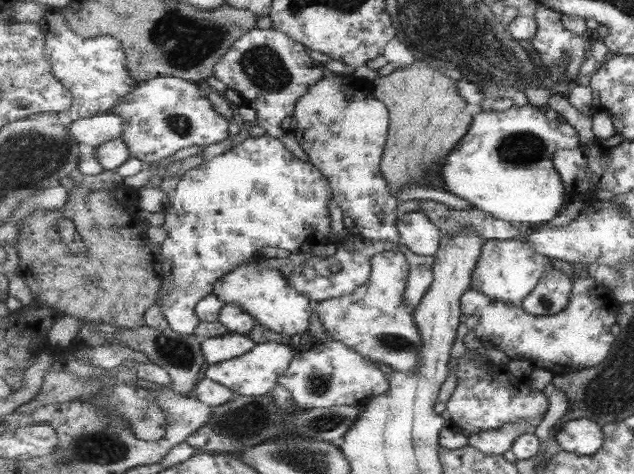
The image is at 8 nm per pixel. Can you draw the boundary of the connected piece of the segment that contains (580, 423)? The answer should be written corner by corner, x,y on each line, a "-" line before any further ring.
594,418
566,421
556,437
562,450
585,456
597,454
605,442
602,425
597,424

